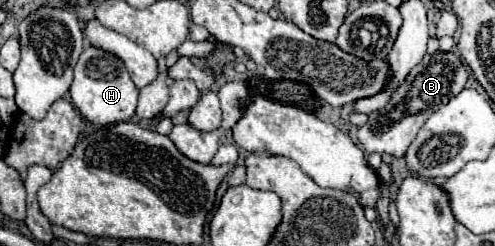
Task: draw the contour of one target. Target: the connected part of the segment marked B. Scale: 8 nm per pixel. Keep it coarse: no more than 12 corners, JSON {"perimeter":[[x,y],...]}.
{"perimeter":[[456,52],[426,54],[384,112],[358,130],[366,152],[404,156],[464,90]]}

